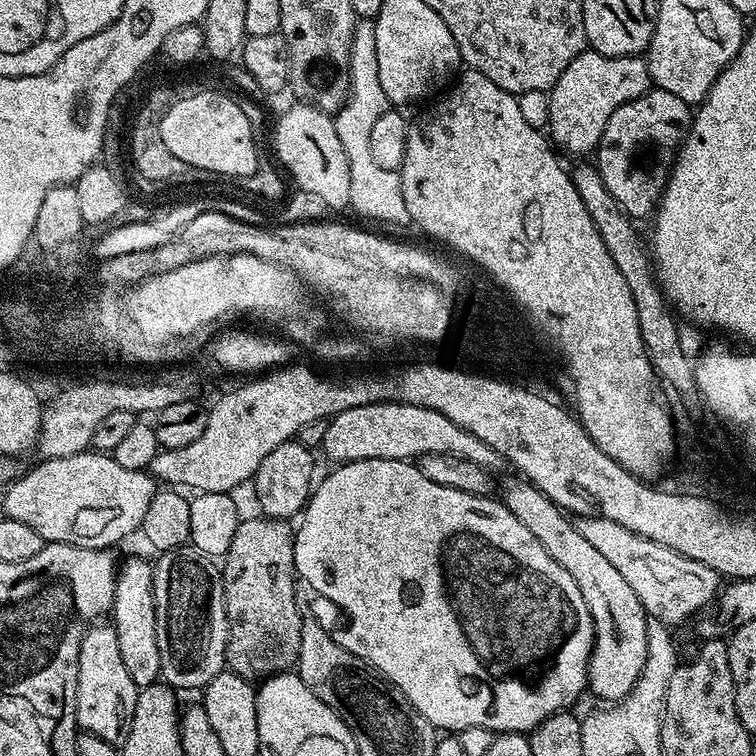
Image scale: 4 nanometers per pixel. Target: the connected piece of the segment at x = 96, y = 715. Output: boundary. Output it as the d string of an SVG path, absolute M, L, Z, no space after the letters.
M104 622L93 623L82 638L78 658L76 722L83 731L98 734L98 738L122 746L126 738L130 738L130 722L134 722L138 689L122 662L115 627L108 622L100 623Z

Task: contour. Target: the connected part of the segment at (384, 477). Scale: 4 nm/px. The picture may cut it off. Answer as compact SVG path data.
M355 460L352 463L341 463L339 466L333 467L334 470L325 478L324 481L315 485L314 491L309 495L306 501L306 507L303 509L302 515L299 517L300 528L295 529L294 535L294 562L296 570L301 581L304 580L317 592L320 596L325 596L332 604L344 608L344 612L348 615L348 625L341 632L335 633L335 638L339 644L346 646L346 650L350 650L350 654L354 654L358 658L362 658L367 664L372 664L377 670L386 677L394 686L398 686L398 690L402 690L402 694L406 694L406 698L410 698L410 702L414 706L414 710L418 710L418 714L422 714L422 718L426 718L437 730L443 730L448 734L459 734L462 730L466 730L470 726L482 726L489 728L494 733L502 732L522 732L525 734L532 733L536 727L546 718L553 716L555 712L563 712L572 703L579 698L588 688L588 663L592 657L592 643L596 641L596 631L594 630L594 622L590 618L590 610L586 606L586 598L582 598L582 590L578 590L578 582L574 582L574 578L570 578L570 574L562 566L558 564L547 553L543 545L536 540L534 534L530 532L511 513L504 502L499 499L491 500L491 495L476 495L474 493L466 493L462 490L454 490L450 486L442 486L438 482L434 482L430 478L420 473L419 467L415 463L405 462L402 460Z

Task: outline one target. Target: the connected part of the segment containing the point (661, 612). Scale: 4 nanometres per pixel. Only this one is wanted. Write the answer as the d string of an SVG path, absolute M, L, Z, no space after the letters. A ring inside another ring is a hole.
M596 514L577 517L574 523L582 537L620 571L638 595L644 611L657 623L675 626L709 607L721 591L722 577L712 567L672 551L655 540L636 535L612 519Z

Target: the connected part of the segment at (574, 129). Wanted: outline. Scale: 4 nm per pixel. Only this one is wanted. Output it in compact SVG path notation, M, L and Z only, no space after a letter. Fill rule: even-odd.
M585 50L562 70L558 82L547 93L548 128L547 135L551 143L561 153L569 152L576 158L584 158L595 153L600 144L602 134L606 130L606 122L610 122L610 114L618 110L626 102L638 98L653 87L652 76L648 73L648 61L643 55L603 56L600 52Z

